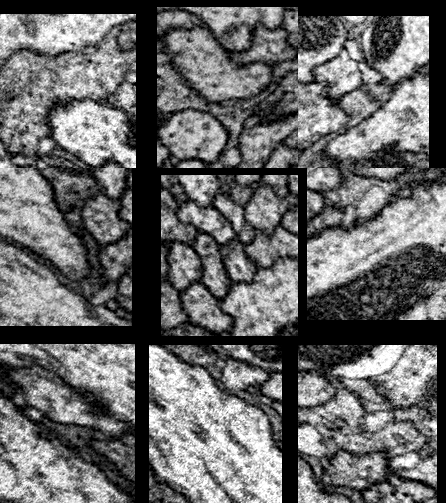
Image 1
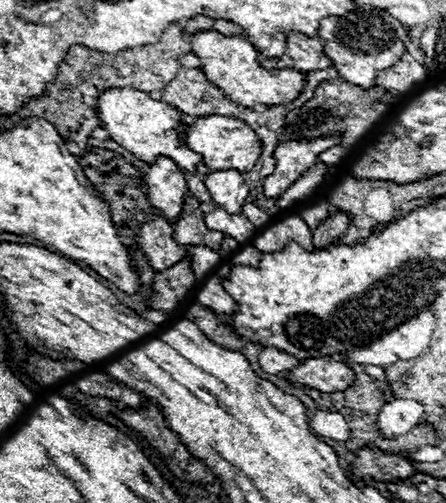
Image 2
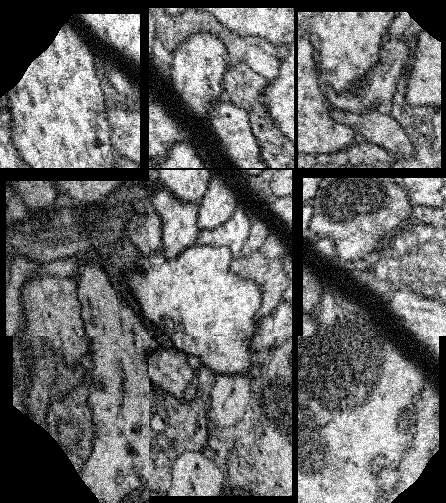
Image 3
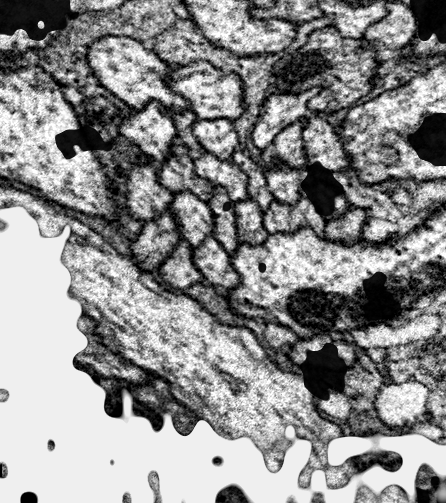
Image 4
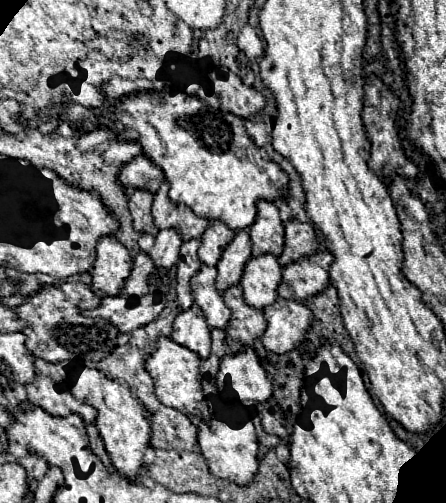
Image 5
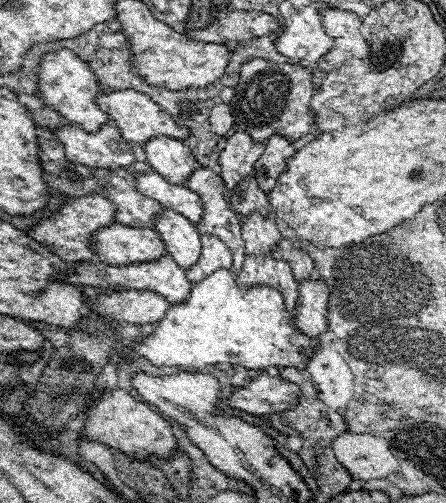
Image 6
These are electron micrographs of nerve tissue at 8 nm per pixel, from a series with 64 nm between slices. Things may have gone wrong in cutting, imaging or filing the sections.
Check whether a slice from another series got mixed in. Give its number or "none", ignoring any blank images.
none

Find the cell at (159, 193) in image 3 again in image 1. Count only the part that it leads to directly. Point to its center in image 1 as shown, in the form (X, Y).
(201, 306)

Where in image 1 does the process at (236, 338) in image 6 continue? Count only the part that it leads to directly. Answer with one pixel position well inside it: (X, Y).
(338, 287)

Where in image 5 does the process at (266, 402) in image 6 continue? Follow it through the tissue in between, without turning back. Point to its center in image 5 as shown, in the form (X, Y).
(239, 98)

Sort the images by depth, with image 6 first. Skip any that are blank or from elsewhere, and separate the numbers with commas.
6, 3, 5, 4, 2, 1

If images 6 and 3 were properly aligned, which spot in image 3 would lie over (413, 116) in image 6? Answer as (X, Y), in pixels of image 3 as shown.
(435, 318)

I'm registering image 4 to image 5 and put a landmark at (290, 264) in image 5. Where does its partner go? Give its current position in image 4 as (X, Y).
(169, 247)

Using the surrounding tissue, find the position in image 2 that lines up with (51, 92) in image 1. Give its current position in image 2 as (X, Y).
(111, 85)

